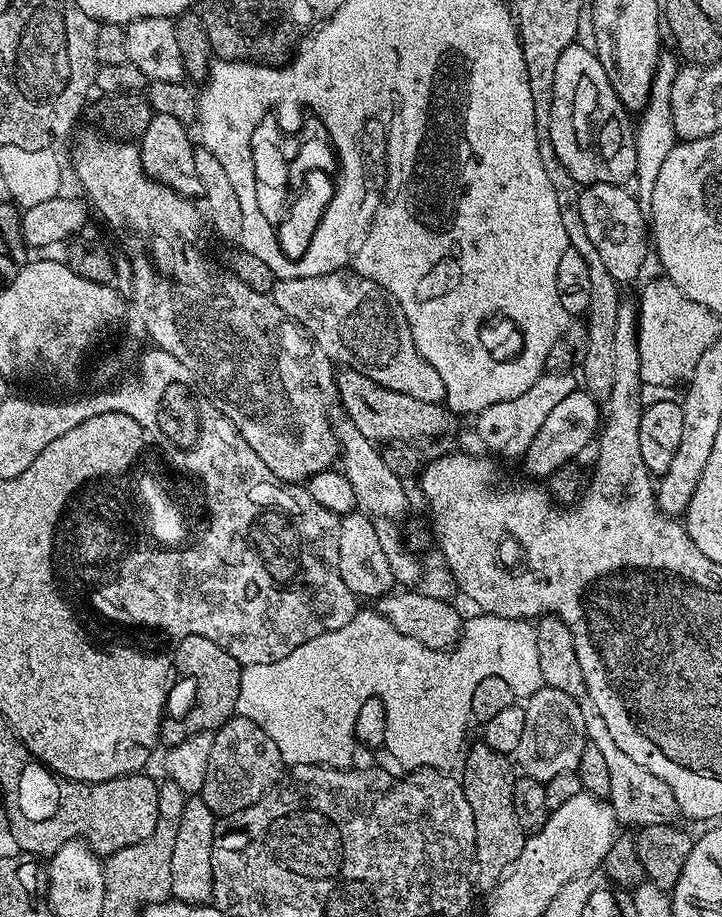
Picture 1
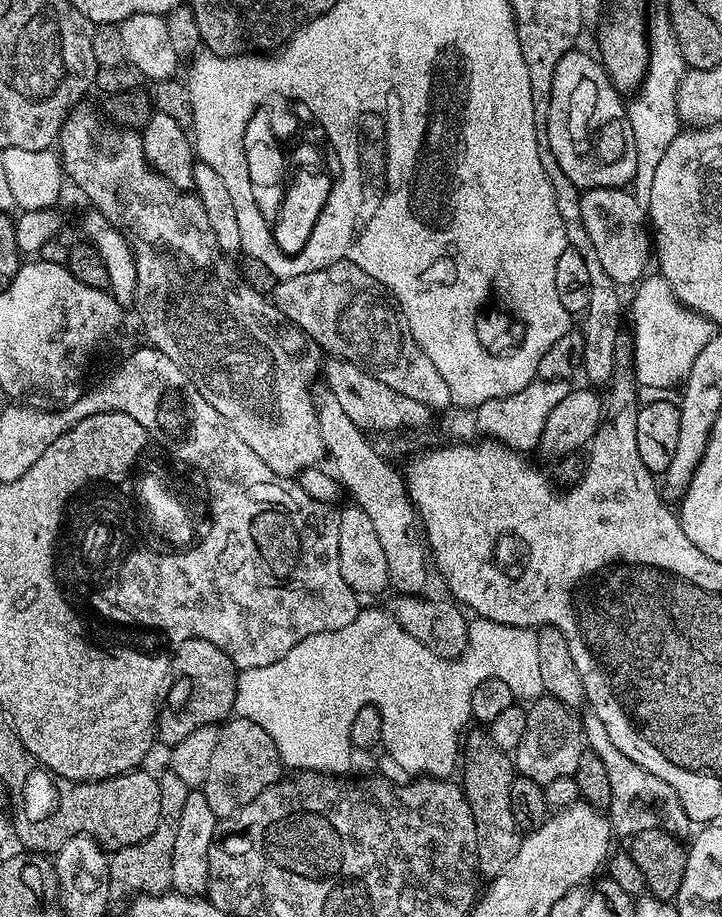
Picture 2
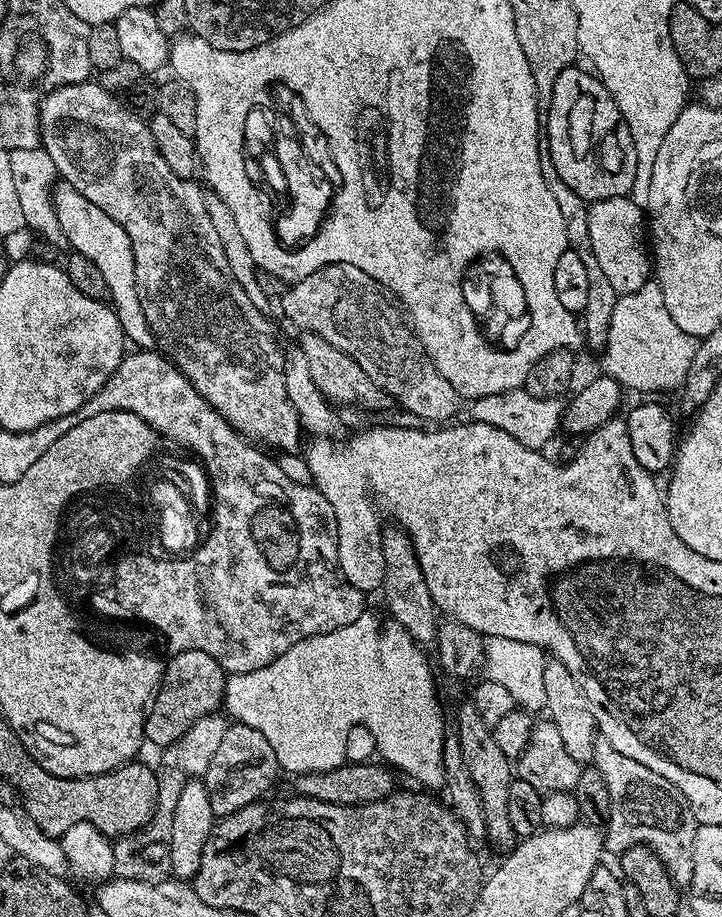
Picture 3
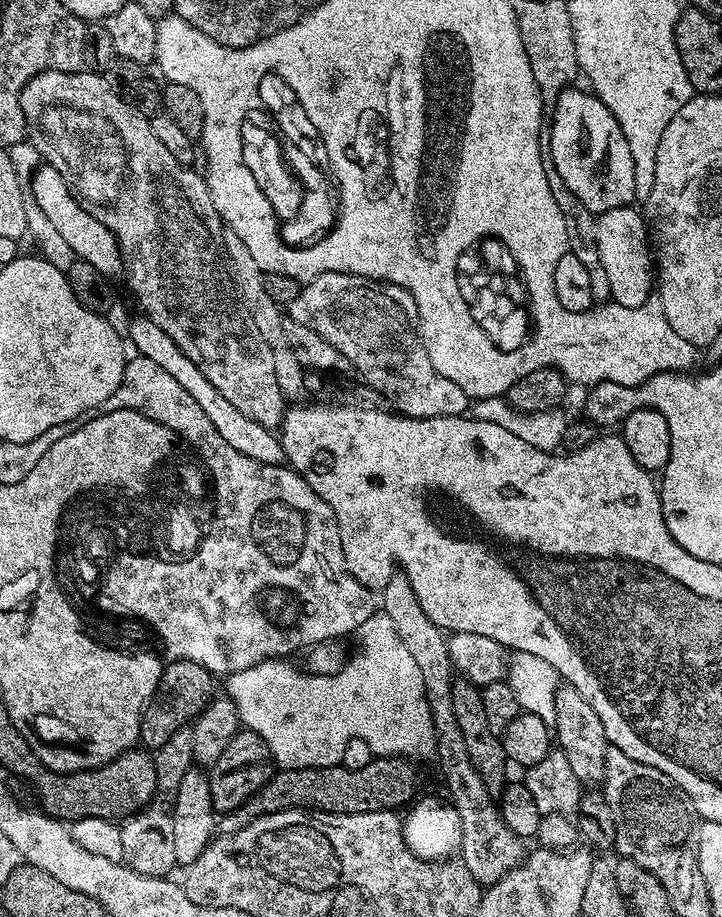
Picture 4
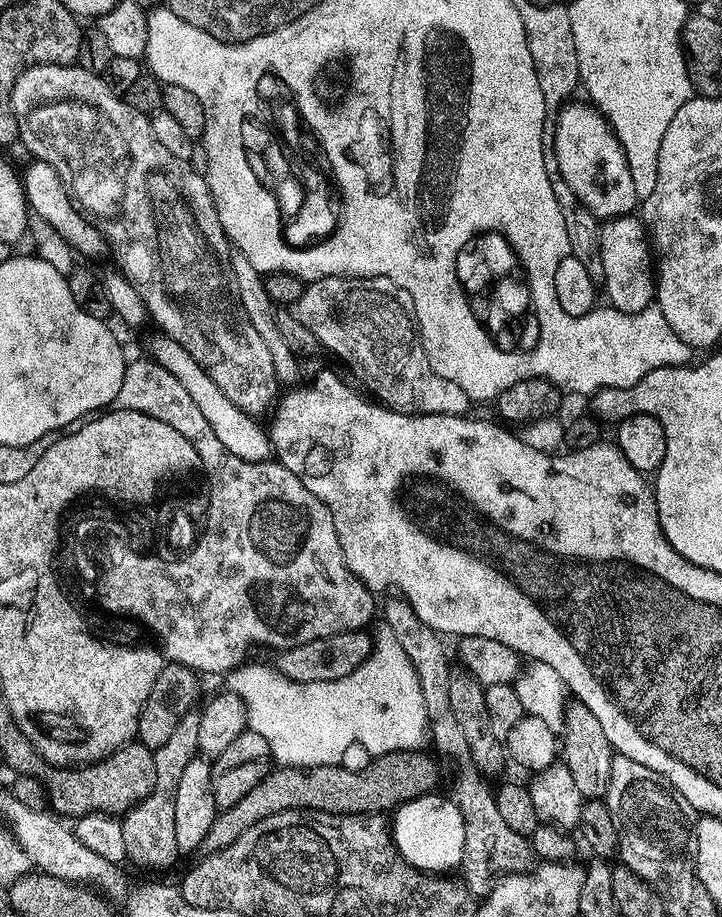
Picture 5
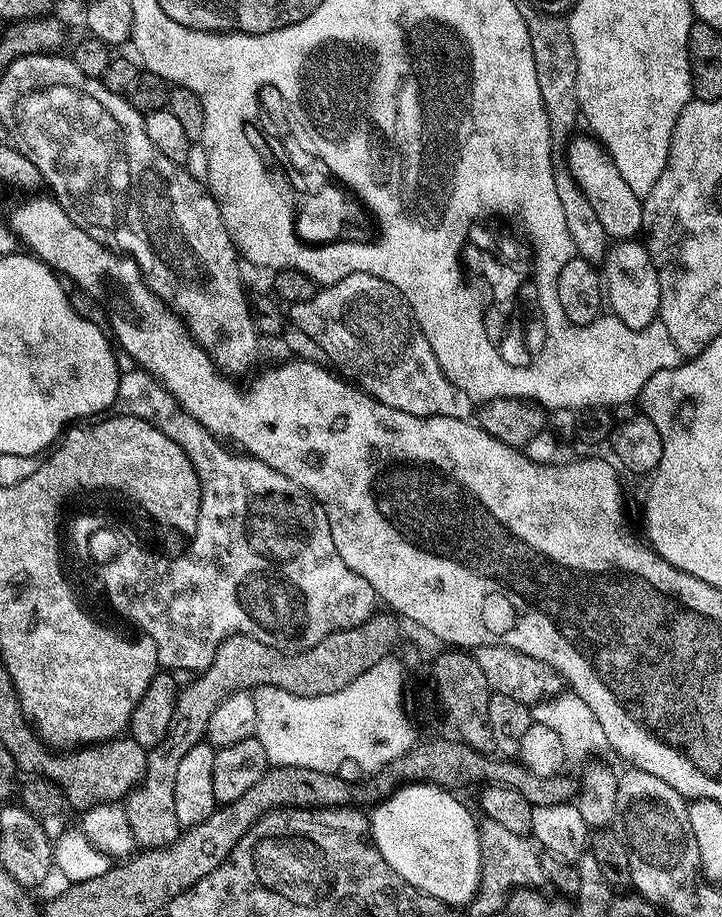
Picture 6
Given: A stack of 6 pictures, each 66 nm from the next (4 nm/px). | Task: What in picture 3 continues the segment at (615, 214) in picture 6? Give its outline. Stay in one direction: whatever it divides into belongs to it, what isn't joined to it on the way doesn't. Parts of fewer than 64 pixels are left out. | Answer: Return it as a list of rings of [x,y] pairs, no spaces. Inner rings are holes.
[[[573,66],[562,70],[562,74],[558,74],[558,82],[554,82],[546,129],[550,158],[554,158],[554,170],[558,170],[558,178],[562,178],[562,182],[566,182],[566,186],[570,186],[570,190],[574,190],[574,194],[578,194],[585,202],[628,196],[634,186],[634,174],[638,170],[634,138],[630,138],[626,122],[599,76],[587,67],[584,68]]]

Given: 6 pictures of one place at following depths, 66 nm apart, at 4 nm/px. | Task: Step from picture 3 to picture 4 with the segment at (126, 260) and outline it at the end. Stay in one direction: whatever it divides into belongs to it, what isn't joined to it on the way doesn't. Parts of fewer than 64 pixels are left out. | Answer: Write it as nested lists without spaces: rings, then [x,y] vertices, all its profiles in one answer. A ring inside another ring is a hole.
[[[45,164],[40,165],[30,180],[30,186],[31,199],[37,202],[59,235],[70,245],[77,259],[90,263],[109,278],[114,278],[119,271],[123,271],[123,252],[116,235],[73,194],[58,170]],[[142,314],[136,316],[128,328],[129,337],[127,336],[129,343],[132,342],[136,348],[134,350],[139,355],[150,358],[152,362],[161,366],[162,370],[166,370],[168,374],[173,375],[181,383],[182,388],[194,398],[194,402],[202,407],[202,410],[206,413],[206,418],[209,418],[210,422],[213,423],[218,434],[221,434],[222,438],[234,447],[234,450],[246,454],[247,457],[254,458],[255,461],[262,462],[264,465],[282,466],[287,463],[285,450],[280,439],[271,429],[254,422],[253,419],[246,418],[240,410],[231,406],[230,402],[222,397],[222,394],[214,389],[214,386],[210,385],[206,376],[198,370],[198,366],[195,366],[194,362],[186,357],[186,354],[182,354],[182,350],[178,349],[174,340],[160,326]]]

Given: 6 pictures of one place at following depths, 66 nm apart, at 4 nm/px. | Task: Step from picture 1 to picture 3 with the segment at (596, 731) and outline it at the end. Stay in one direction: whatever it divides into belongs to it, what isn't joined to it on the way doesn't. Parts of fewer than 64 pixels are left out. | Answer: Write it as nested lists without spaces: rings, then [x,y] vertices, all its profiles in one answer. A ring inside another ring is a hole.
[[[597,735],[594,742],[591,763],[606,781],[606,790],[610,790],[610,818],[603,833],[605,849],[619,854],[642,844],[663,862],[677,889],[687,889],[694,874],[694,834],[698,821],[696,809],[690,806],[682,790],[662,778],[662,774],[654,774],[650,766],[642,766],[614,750],[602,735]]]

